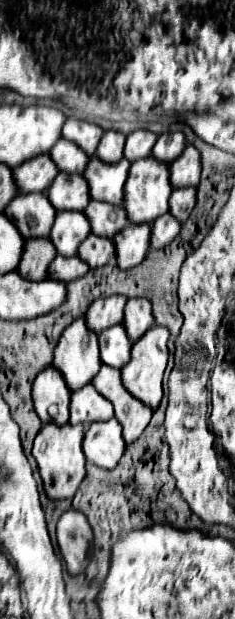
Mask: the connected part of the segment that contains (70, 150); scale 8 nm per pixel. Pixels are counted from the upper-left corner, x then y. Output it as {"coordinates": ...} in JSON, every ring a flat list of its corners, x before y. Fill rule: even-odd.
{"coordinates":[[57,141,57,145,53,145,53,149,49,151,51,161,57,165,59,171,63,173,83,173,85,165,89,161,89,157,71,141]]}

